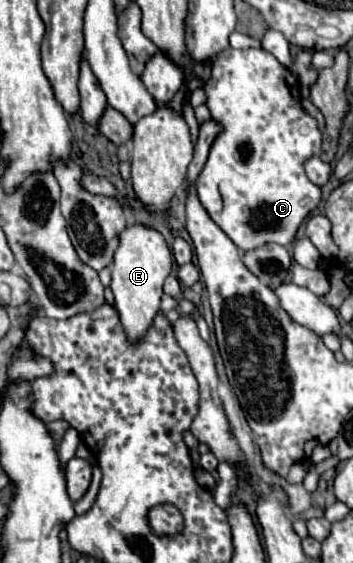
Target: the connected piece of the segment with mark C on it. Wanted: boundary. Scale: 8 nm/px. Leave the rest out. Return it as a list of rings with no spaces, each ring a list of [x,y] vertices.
[[[226,48],[214,58],[212,74],[204,88],[208,94],[206,106],[210,108],[212,118],[222,124],[222,132],[214,140],[208,162],[196,182],[202,206],[244,252],[268,242],[288,246],[294,240],[302,220],[320,202],[320,188],[308,180],[304,160],[320,154],[322,136],[318,136],[318,122],[300,106],[298,82],[290,70],[286,70],[270,52],[262,48]]]

